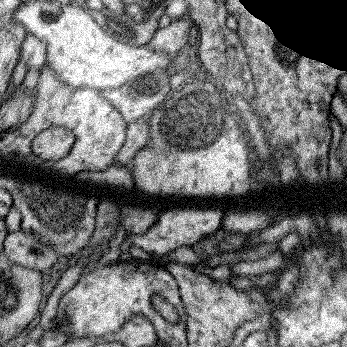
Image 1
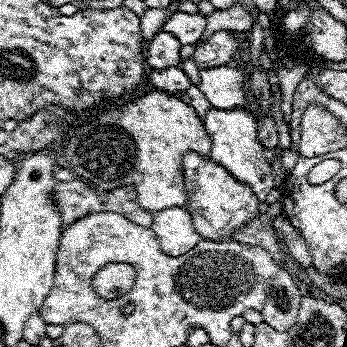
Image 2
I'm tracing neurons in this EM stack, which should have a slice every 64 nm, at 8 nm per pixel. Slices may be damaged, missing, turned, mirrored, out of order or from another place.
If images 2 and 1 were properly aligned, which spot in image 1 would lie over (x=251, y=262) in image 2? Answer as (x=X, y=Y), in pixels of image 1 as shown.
(x=74, y=221)

